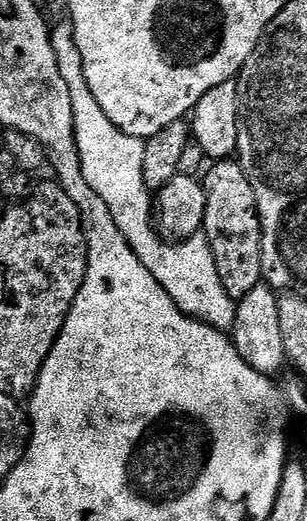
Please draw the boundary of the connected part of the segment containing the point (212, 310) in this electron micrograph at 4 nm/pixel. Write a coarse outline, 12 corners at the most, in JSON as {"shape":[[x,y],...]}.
{"shape":[[73,25],[52,29],[81,169],[179,310],[228,333],[204,231],[165,244],[145,141],[95,102]]}

